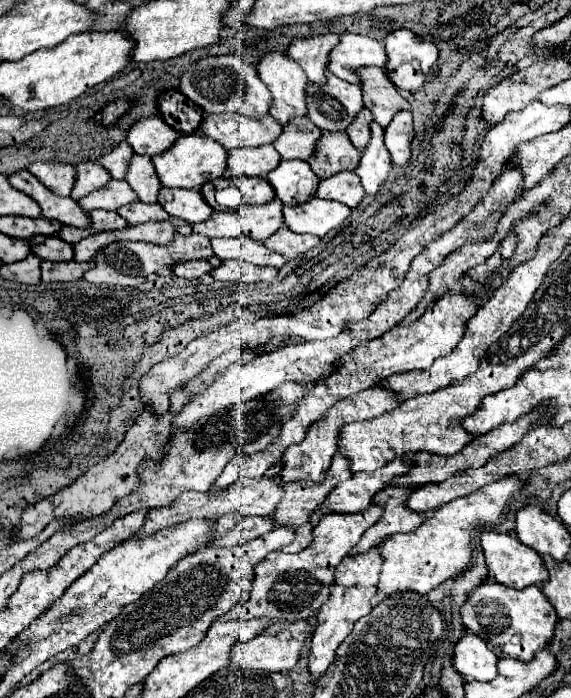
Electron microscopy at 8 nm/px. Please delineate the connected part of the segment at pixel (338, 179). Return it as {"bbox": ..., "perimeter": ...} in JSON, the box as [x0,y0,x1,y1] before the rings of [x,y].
{"bbox":[317,172,365,208],"perimeter":[[[339,172],[339,174],[319,182],[317,196],[343,202],[349,208],[357,208],[365,196],[365,190],[363,190],[361,180],[355,172]]]}

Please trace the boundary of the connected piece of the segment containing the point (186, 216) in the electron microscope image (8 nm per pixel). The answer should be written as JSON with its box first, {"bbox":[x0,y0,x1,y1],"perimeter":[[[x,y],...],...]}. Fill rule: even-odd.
{"bbox":[159,188,213,224],"perimeter":[[[161,188],[159,204],[167,210],[169,216],[181,218],[189,224],[205,222],[211,218],[213,208],[205,202],[199,190],[179,190],[179,188]]]}

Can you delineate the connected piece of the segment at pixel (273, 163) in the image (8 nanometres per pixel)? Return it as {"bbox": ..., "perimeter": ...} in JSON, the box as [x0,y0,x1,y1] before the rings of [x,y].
{"bbox":[227,146,281,178],"perimeter":[[[259,146],[259,148],[239,148],[229,152],[227,160],[227,174],[231,178],[239,176],[257,176],[265,178],[267,172],[275,170],[281,162],[281,156],[271,146]]]}

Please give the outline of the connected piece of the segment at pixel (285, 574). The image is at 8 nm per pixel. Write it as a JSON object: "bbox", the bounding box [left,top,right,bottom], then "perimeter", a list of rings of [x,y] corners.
{"bbox":[221,506,383,620],"perimeter":[[[371,506],[365,512],[355,514],[339,514],[331,512],[319,520],[315,526],[315,540],[309,548],[289,554],[289,552],[271,552],[259,568],[255,568],[253,590],[247,602],[231,608],[221,620],[251,620],[251,618],[267,618],[267,620],[299,620],[307,616],[315,616],[323,602],[329,598],[329,588],[335,582],[337,564],[351,552],[351,548],[359,542],[361,534],[383,516],[383,506]]]}

